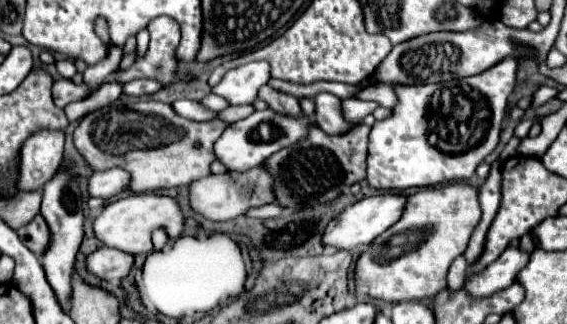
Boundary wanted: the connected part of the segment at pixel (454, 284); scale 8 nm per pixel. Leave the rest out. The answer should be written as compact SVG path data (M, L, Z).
M459 256L459 258L451 264L451 268L449 268L449 276L447 276L447 288L449 288L451 292L457 292L457 290L463 288L467 270L469 270L469 264L465 262L463 256Z

